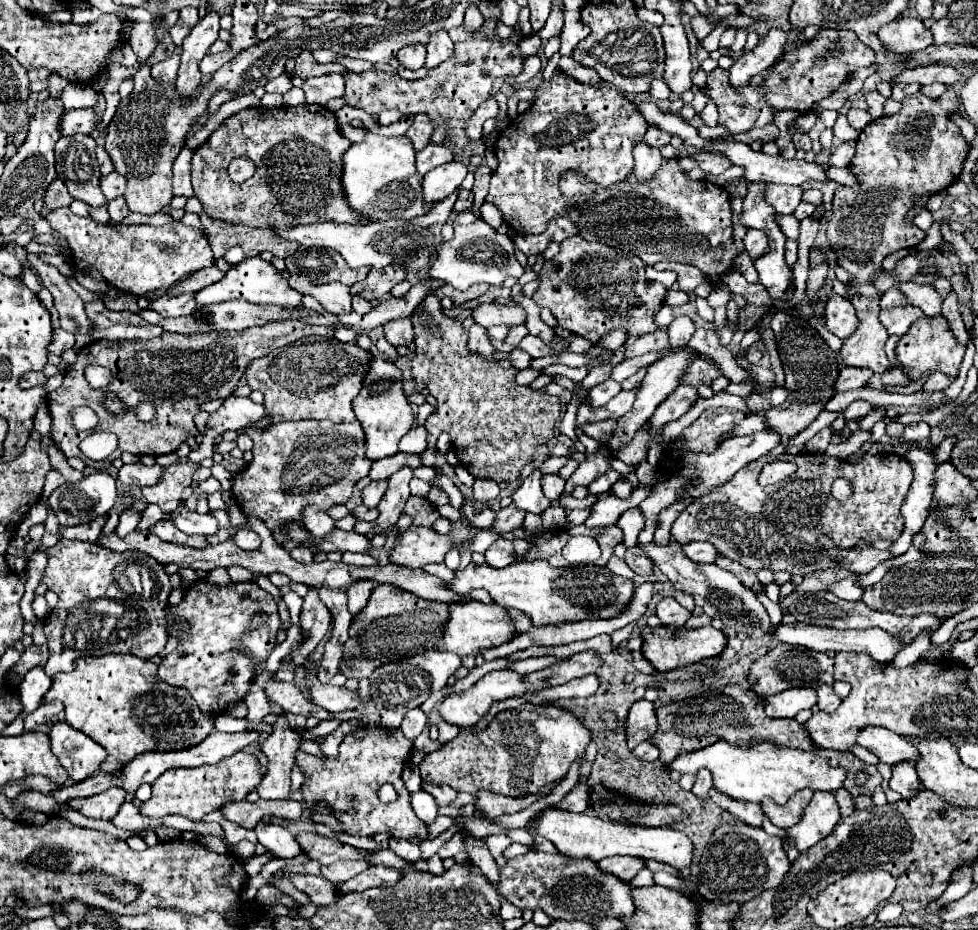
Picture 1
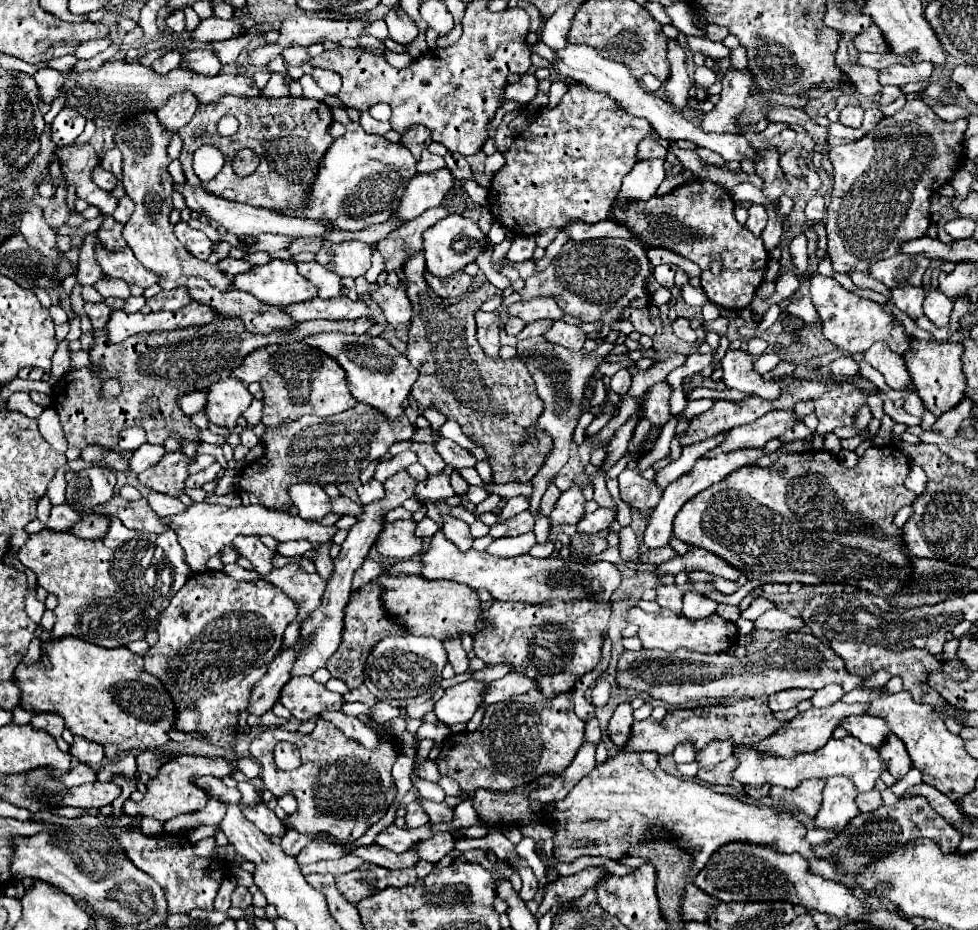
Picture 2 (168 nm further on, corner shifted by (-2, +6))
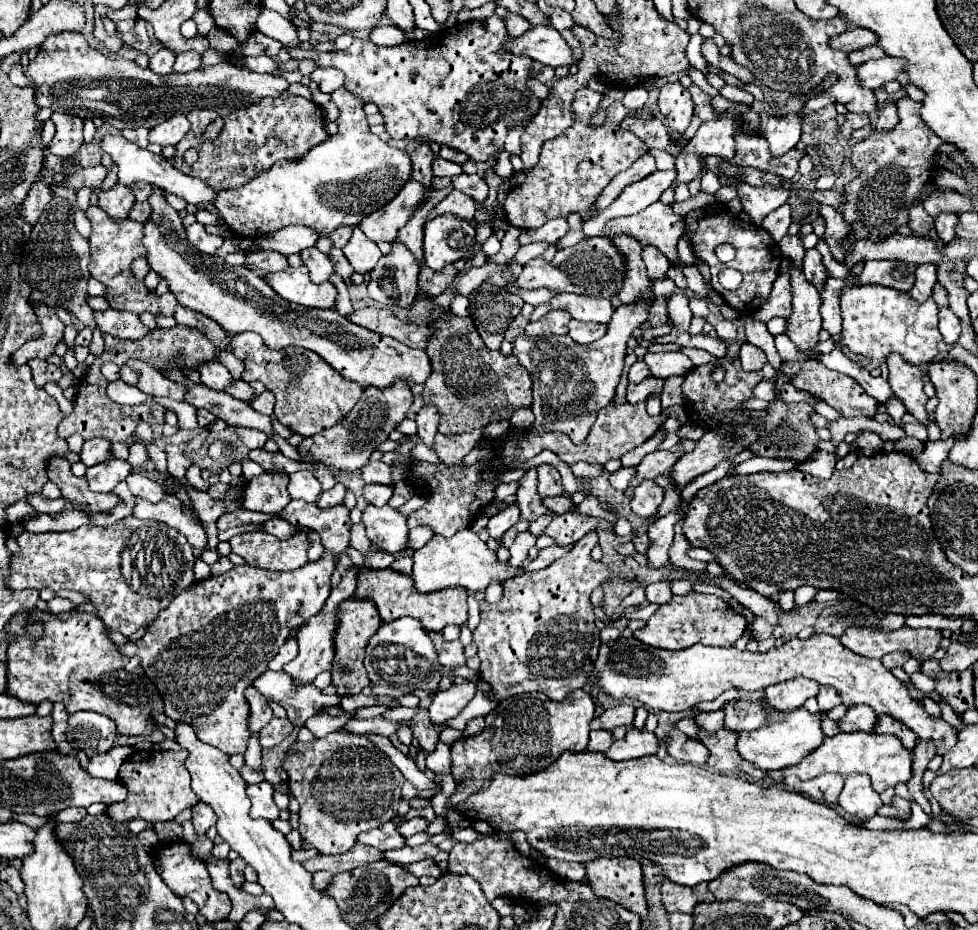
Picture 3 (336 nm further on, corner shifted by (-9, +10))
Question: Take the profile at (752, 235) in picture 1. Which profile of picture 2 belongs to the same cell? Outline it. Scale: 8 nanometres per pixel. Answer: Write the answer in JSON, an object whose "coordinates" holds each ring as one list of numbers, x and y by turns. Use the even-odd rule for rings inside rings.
{"coordinates":[[751,206,749,208,749,218,747,218,747,228,753,232,753,234,757,234,757,236,761,236,761,232,765,230,765,226,767,226,767,212,765,212,765,208,763,206]]}

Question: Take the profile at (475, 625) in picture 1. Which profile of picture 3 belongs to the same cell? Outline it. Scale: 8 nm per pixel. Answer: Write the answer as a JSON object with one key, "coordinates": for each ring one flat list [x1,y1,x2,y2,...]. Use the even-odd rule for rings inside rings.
{"coordinates":[[392,568,386,570,360,570,356,576,356,590,352,594,356,600,370,600,378,608,382,622,392,622,400,616,416,618,424,630,440,632,448,624,462,626,466,622,466,598,468,590,464,588,448,588,432,594,422,594,412,586,412,576,404,576]]}

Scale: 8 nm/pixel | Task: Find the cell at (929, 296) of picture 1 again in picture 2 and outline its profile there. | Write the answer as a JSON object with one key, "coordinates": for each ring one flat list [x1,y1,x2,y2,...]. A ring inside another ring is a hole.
{"coordinates":[[925,286,925,300,923,300,923,312,933,320,937,326,945,326,949,322,949,314,953,310,953,302,941,292,939,286]]}

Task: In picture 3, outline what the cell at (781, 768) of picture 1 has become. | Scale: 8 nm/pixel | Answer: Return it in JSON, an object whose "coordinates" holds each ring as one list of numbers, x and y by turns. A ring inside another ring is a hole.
{"coordinates":[[840,732,832,738,824,738,822,746,816,748,812,754,808,754,800,766,796,768,796,774,806,778,816,778,824,772,840,772,840,774,852,774,862,772,872,778,872,786,882,792,886,788,894,788,898,782,906,784,912,778,912,752,904,748,900,738,892,734,876,734,876,732]]}

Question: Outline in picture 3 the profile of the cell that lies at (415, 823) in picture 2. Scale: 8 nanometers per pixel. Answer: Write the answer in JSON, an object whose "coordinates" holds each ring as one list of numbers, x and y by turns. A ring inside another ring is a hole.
{"coordinates":[[416,816,416,818,400,824,400,826,398,826,398,832,400,832,404,838,408,838,408,836,414,836,414,834,418,834,418,832,424,832,426,826,428,826,428,822,426,822,424,818,418,818,418,816]]}

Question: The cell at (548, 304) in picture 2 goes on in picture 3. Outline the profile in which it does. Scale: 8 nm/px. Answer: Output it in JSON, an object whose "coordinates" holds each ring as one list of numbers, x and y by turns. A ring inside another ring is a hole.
{"coordinates":[[558,294,556,298,550,300,550,306,554,310,562,308,572,314,572,318,582,320,582,322,598,322,598,324,608,324,614,306,608,298,596,298,596,296,584,296,584,294]]}

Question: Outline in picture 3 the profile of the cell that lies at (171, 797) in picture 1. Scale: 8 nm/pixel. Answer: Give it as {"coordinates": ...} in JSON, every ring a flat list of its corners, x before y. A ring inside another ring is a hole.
{"coordinates":[[136,750,122,766,118,780,128,788,130,796,122,804,112,804,104,812,114,822,130,822,142,818,150,824,176,818,178,812,196,804,196,794,190,788,190,774,184,766,186,750,162,752,162,750]]}

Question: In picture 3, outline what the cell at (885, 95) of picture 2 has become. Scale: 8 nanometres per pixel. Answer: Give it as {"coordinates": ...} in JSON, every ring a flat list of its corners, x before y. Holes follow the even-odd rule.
{"coordinates":[[890,102,888,106,884,106,880,112,878,112,878,124,876,124,876,130,878,132,888,132,892,130,896,124,898,124,898,114,896,114,896,106,894,102]]}

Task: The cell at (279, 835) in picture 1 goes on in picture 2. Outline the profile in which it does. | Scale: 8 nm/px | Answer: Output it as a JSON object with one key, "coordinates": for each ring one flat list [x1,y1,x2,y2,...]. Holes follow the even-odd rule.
{"coordinates":[[259,804,257,808,245,808,243,810,245,818,251,820,263,834,267,836,285,836,287,828,285,824,275,816,275,812,271,808,267,808,265,804]]}

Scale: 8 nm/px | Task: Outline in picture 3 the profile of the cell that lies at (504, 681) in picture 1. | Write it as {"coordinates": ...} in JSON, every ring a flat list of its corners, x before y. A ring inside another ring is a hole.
{"coordinates":[[474,682,452,684,448,690,438,690,428,708,432,724,442,724,446,720,456,718,464,710,464,706,472,700,474,694,476,694]]}

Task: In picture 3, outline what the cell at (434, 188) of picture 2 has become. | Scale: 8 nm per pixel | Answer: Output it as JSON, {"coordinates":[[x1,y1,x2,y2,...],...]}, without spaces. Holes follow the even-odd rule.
{"coordinates":[[408,180,408,184,404,184,404,188,396,194,396,198,392,198,382,208,366,216,358,226,374,242,380,240,392,242,398,230,408,222,408,218,414,214,418,204,424,202,426,196,428,188,424,188,416,180]]}

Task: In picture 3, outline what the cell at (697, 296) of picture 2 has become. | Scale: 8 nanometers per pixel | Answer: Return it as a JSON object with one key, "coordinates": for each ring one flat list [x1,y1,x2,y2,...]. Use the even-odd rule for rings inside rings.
{"coordinates":[[670,266,668,272,666,272,666,276,668,276,680,290,686,290,686,288,688,288,688,286,686,286,686,278,684,278,680,266]]}

